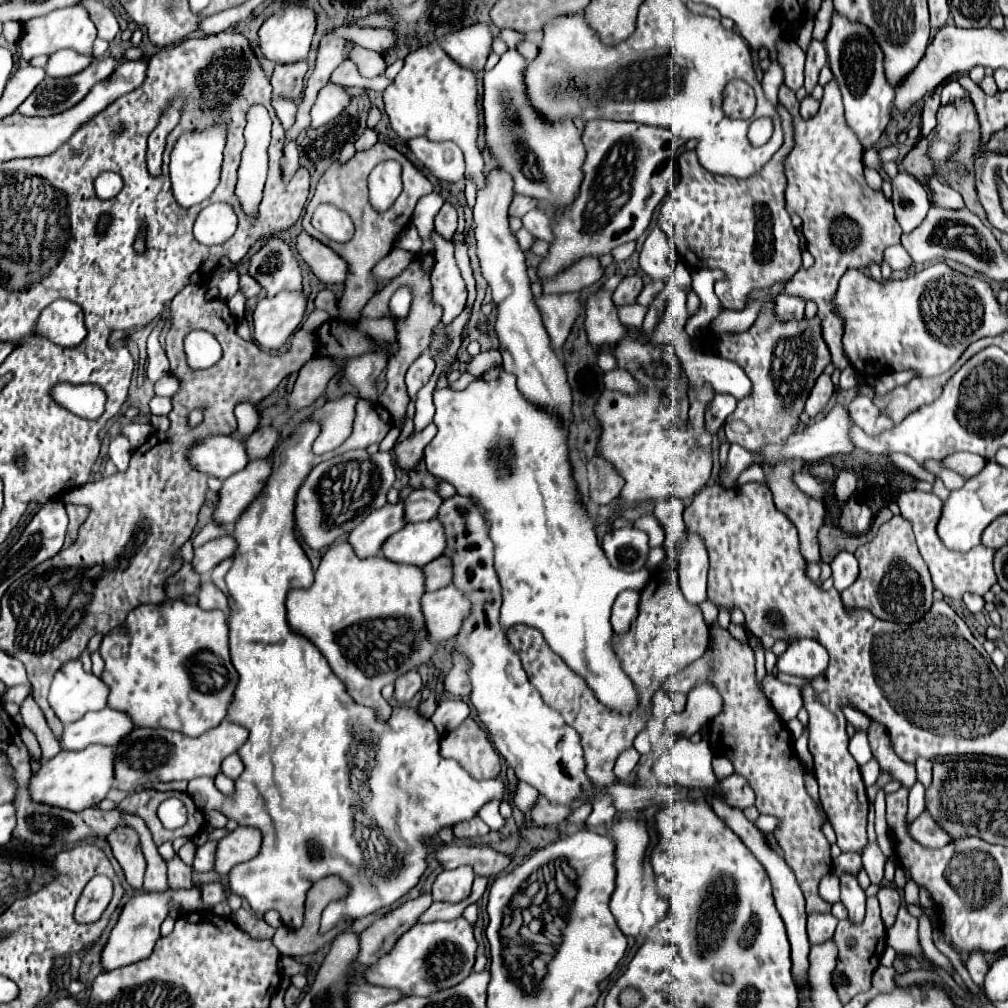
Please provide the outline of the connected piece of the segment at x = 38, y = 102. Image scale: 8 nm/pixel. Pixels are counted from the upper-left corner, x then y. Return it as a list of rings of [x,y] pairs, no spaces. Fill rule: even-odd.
[[[98,58],[86,70],[70,78],[46,76],[42,84],[20,104],[16,112],[24,116],[54,116],[78,104],[96,82],[106,80],[120,62],[116,58]]]

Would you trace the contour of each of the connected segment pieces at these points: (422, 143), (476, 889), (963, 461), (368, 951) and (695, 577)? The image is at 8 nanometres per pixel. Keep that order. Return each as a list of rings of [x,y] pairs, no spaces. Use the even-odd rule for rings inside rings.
[[[416,136],[408,140],[410,152],[432,170],[436,178],[456,182],[464,178],[464,154],[452,142],[436,144],[432,140],[424,140],[424,136]]]
[[[476,876],[476,880],[474,880],[474,886],[472,886],[472,894],[468,896],[468,904],[474,904],[474,902],[478,902],[480,898],[482,898],[482,894],[484,894],[484,890],[486,890],[486,884],[488,884],[488,880],[486,878],[480,878],[480,876]]]
[[[958,452],[958,454],[950,454],[942,460],[944,468],[950,468],[958,474],[962,474],[964,478],[970,478],[974,474],[978,474],[984,468],[986,460],[982,456],[976,454],[968,454],[968,452]]]
[[[422,894],[416,900],[404,902],[400,908],[392,910],[384,918],[374,920],[366,930],[360,932],[360,956],[356,960],[360,960],[362,966],[368,966],[390,952],[396,940],[416,924],[418,916],[428,910],[430,904],[432,894]]]
[[[686,532],[684,542],[680,544],[680,554],[676,556],[680,570],[680,590],[684,598],[700,606],[706,600],[706,574],[709,570],[709,558],[702,540]]]

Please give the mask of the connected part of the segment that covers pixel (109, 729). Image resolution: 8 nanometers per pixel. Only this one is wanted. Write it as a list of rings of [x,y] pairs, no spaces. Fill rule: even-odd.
[[[112,708],[88,712],[82,720],[66,724],[58,738],[60,750],[80,750],[90,744],[116,746],[128,732],[134,730],[132,720]]]

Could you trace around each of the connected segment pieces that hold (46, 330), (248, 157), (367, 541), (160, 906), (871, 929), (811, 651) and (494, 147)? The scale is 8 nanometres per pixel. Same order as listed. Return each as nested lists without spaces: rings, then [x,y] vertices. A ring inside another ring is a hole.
[[[58,300],[42,312],[36,332],[50,338],[54,344],[78,346],[86,336],[84,314],[76,304]]]
[[[256,104],[248,110],[246,114],[246,130],[244,130],[244,138],[246,138],[246,148],[242,152],[242,162],[240,162],[240,168],[238,168],[238,182],[236,182],[236,196],[238,196],[238,202],[240,202],[240,208],[242,212],[248,216],[248,218],[256,218],[258,216],[258,206],[260,206],[260,200],[262,200],[262,188],[264,188],[264,182],[266,182],[266,172],[268,172],[268,144],[270,144],[270,126],[272,126],[272,120],[270,120],[270,114],[264,106]]]
[[[407,486],[400,492],[400,502],[398,504],[386,504],[380,510],[374,510],[362,524],[358,524],[350,534],[348,534],[348,544],[360,558],[376,556],[394,532],[404,528],[404,498],[414,490]]]
[[[192,886],[192,888],[178,888],[178,890],[172,890],[168,888],[166,892],[138,892],[136,896],[132,896],[124,906],[122,906],[122,912],[118,916],[118,922],[116,926],[112,928],[110,936],[108,936],[108,942],[106,946],[102,948],[102,968],[104,970],[114,970],[114,968],[120,968],[120,966],[128,966],[136,960],[142,960],[142,958],[148,958],[156,940],[160,938],[160,924],[162,920],[168,916],[168,910],[202,910],[204,908],[204,902],[202,902],[202,896],[200,896],[200,886]]]
[[[866,900],[866,913],[862,924],[856,926],[848,920],[838,922],[834,942],[838,946],[838,958],[836,958],[836,970],[832,972],[832,980],[836,984],[834,988],[840,996],[840,1002],[848,1004],[856,994],[870,990],[872,972],[880,964],[880,956],[884,952],[884,924],[878,900]]]
[[[800,638],[790,644],[782,656],[778,656],[776,666],[780,672],[812,680],[828,668],[828,652],[822,644],[818,644],[818,640]]]
[[[508,48],[498,64],[484,72],[484,144],[496,160],[496,166],[512,174],[514,190],[540,200],[544,210],[552,212],[556,204],[570,204],[576,198],[582,182],[586,148],[572,120],[564,118],[552,122],[540,118],[540,112],[532,110],[528,94],[524,92],[526,66],[526,58],[518,50]]]

